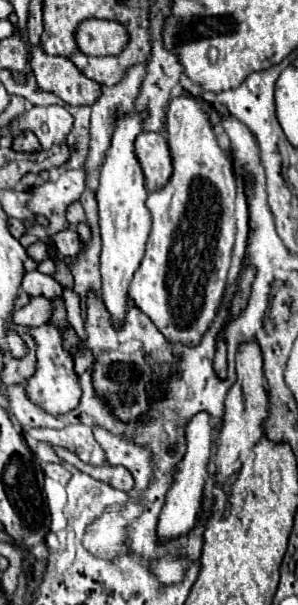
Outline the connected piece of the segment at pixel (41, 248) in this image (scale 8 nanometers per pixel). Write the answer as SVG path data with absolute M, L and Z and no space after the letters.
M36 241L36 243L34 243L34 245L30 245L26 251L28 251L28 255L30 255L34 261L38 261L38 263L40 263L42 259L46 259L46 257L48 257L46 245L44 245L42 241Z

